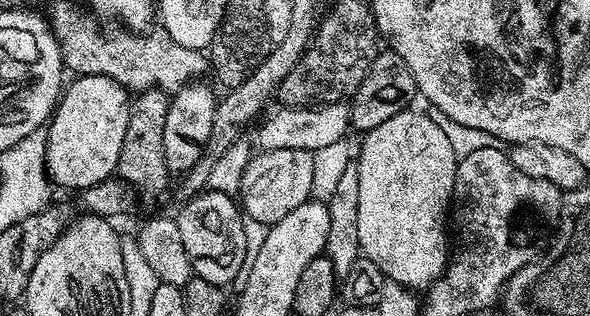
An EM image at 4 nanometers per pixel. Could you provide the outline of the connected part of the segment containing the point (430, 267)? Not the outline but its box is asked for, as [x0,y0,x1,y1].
[356,111,460,290]

